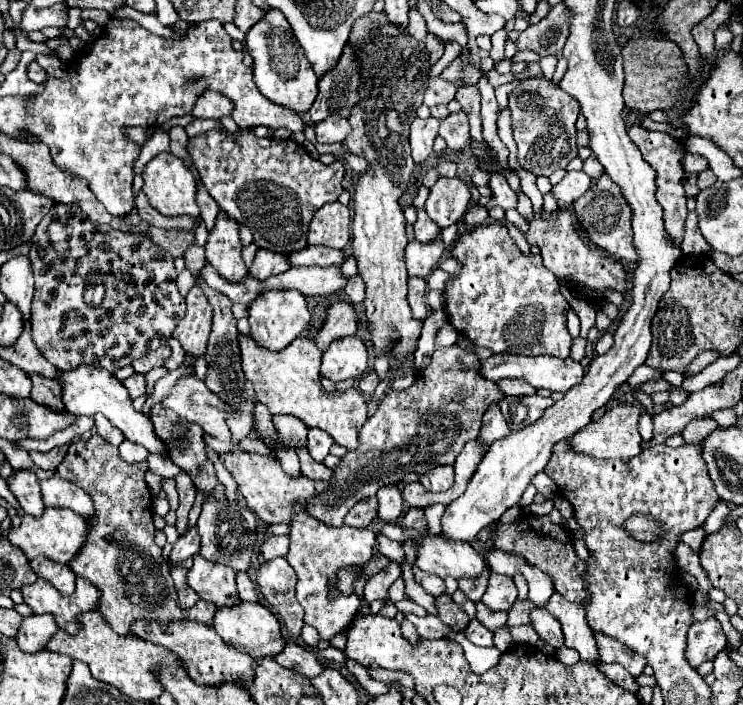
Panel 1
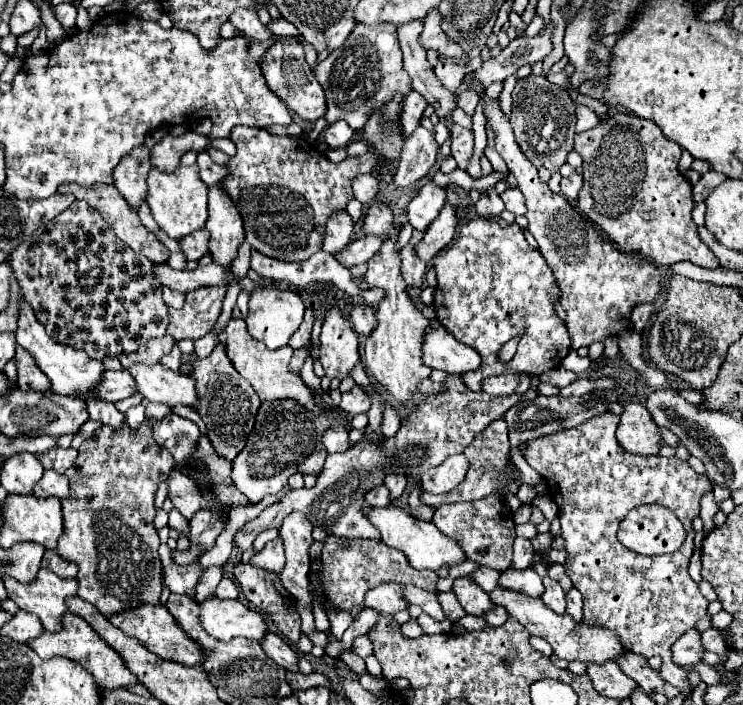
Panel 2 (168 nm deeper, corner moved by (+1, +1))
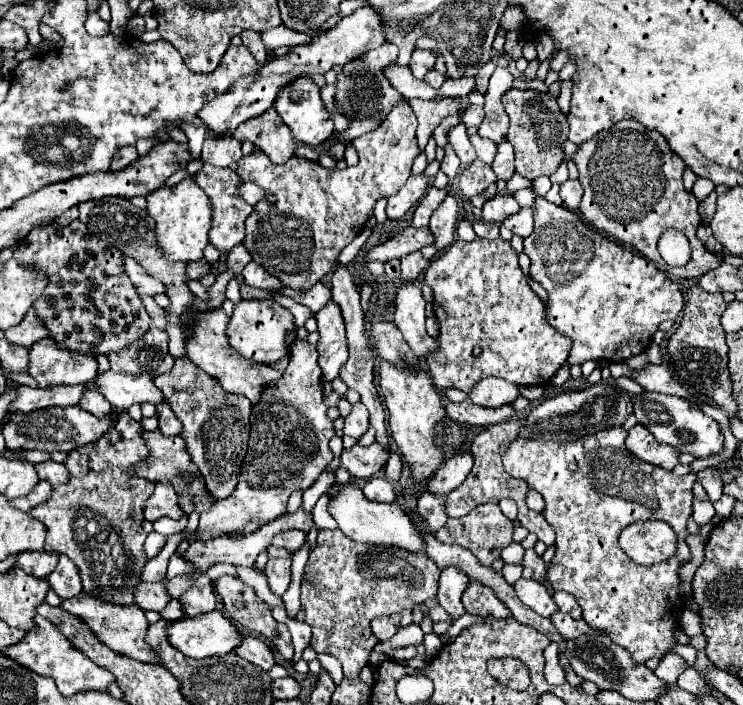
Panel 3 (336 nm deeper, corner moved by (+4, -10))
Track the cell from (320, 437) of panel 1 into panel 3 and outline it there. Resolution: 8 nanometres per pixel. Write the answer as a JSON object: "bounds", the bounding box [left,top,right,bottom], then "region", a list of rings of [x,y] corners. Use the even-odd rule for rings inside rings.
{"bounds":[340,442,390,480],"region":[[[378,442],[370,446],[356,444],[354,448],[342,450],[340,454],[340,460],[348,468],[348,472],[354,478],[362,478],[362,480],[376,476],[386,466],[388,458],[390,458],[390,446],[382,446]]]}

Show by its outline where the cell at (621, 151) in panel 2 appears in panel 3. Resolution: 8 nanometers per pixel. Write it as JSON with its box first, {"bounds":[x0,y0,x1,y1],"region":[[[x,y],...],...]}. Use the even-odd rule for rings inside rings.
{"bounds":[572,120,720,278],"region":[[[622,120],[582,142],[572,154],[572,160],[580,170],[578,180],[584,188],[580,212],[598,232],[606,232],[612,240],[634,246],[636,252],[644,254],[662,272],[668,272],[668,276],[674,278],[700,278],[720,266],[718,258],[708,252],[696,236],[696,228],[702,220],[698,216],[696,196],[682,184],[686,164],[668,148],[668,142],[660,132],[648,130],[636,120]],[[668,228],[684,232],[692,244],[692,260],[682,268],[672,268],[656,256],[656,242]]]}

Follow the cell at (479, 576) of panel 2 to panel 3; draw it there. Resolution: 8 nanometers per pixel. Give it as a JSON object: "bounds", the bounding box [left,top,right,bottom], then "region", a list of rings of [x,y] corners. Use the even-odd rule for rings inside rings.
{"bounds":[502,564,522,584],"region":[[[504,564],[502,568],[502,576],[508,584],[514,584],[520,576],[522,576],[522,566],[520,564]]]}

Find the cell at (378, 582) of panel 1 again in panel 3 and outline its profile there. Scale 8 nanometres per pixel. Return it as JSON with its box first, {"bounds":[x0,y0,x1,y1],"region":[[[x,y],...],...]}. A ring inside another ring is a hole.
{"bounds":[372,610,412,640],"region":[[[404,610],[400,614],[392,614],[392,616],[382,616],[382,618],[374,618],[372,620],[372,632],[378,640],[390,640],[398,628],[408,626],[412,622],[412,612]]]}

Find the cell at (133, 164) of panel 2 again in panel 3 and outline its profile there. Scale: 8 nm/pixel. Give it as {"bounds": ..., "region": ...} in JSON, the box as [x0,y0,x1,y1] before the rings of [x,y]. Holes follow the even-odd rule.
{"bounds":[110,146,138,170],"region":[[[128,146],[128,148],[118,148],[118,156],[112,160],[110,170],[124,170],[126,166],[130,166],[134,160],[138,158],[136,146]]]}

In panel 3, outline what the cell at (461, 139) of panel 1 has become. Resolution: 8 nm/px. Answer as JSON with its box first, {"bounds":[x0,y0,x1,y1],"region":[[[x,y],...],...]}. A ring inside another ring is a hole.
{"bounds":[460,160,498,198],"region":[[[474,160],[466,172],[460,176],[460,190],[466,198],[474,198],[482,194],[490,184],[496,184],[498,178],[490,164],[482,164],[482,160]]]}

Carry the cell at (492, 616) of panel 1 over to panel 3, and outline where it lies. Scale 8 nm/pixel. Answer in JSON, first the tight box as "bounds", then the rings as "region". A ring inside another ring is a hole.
{"bounds":[438,568,468,620],"region":[[[444,568],[440,572],[438,604],[452,616],[452,620],[458,620],[464,614],[460,598],[466,586],[468,586],[468,576],[464,572],[458,572],[458,568]]]}

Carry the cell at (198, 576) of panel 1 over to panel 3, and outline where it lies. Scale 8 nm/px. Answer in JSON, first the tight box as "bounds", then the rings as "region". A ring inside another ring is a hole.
{"bounds":[134,580,170,612],"region":[[[160,580],[160,582],[140,582],[138,590],[134,592],[134,604],[138,608],[142,608],[144,612],[148,612],[148,610],[160,612],[170,602],[164,586],[166,586],[166,580]]]}

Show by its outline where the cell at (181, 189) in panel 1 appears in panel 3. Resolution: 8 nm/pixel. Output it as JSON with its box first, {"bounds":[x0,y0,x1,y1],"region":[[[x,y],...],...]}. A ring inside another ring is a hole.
{"bounds":[146,178,212,262],"region":[[[184,178],[176,186],[158,188],[156,192],[146,196],[148,212],[156,220],[158,246],[164,256],[172,262],[198,262],[204,258],[204,248],[208,244],[208,230],[212,222],[210,198],[202,192],[200,186],[192,178]]]}

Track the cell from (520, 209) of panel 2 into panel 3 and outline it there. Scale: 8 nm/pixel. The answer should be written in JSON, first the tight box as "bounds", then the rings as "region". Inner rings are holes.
{"bounds":[502,208,534,238],"region":[[[522,208],[518,214],[512,214],[512,216],[508,216],[502,224],[508,228],[508,230],[512,230],[516,236],[520,236],[520,238],[526,238],[526,236],[530,236],[530,232],[534,232],[532,228],[534,228],[534,218],[532,218],[532,208]]]}

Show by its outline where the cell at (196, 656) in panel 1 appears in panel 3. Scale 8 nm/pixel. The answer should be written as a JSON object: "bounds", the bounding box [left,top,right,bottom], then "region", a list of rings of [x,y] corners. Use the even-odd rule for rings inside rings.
{"bounds":[60,592,158,664],"region":[[[82,592],[80,596],[74,596],[74,598],[66,600],[66,602],[62,602],[60,608],[70,612],[72,616],[80,618],[92,630],[92,634],[98,640],[102,640],[110,650],[114,650],[114,652],[118,652],[122,656],[140,660],[140,662],[154,662],[154,664],[158,664],[156,662],[158,654],[144,642],[144,636],[148,632],[148,622],[146,622],[144,612],[138,606],[106,604],[106,602],[100,602],[96,596],[86,596],[86,592]]]}

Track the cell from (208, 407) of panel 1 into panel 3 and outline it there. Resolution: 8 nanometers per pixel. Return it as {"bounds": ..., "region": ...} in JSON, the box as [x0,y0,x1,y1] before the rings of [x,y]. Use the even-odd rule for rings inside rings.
{"bounds":[96,372,164,410],"region":[[[104,372],[96,376],[98,390],[112,404],[112,408],[128,410],[132,404],[158,404],[164,400],[162,392],[154,386],[152,376],[144,374],[126,374],[126,372]]]}

